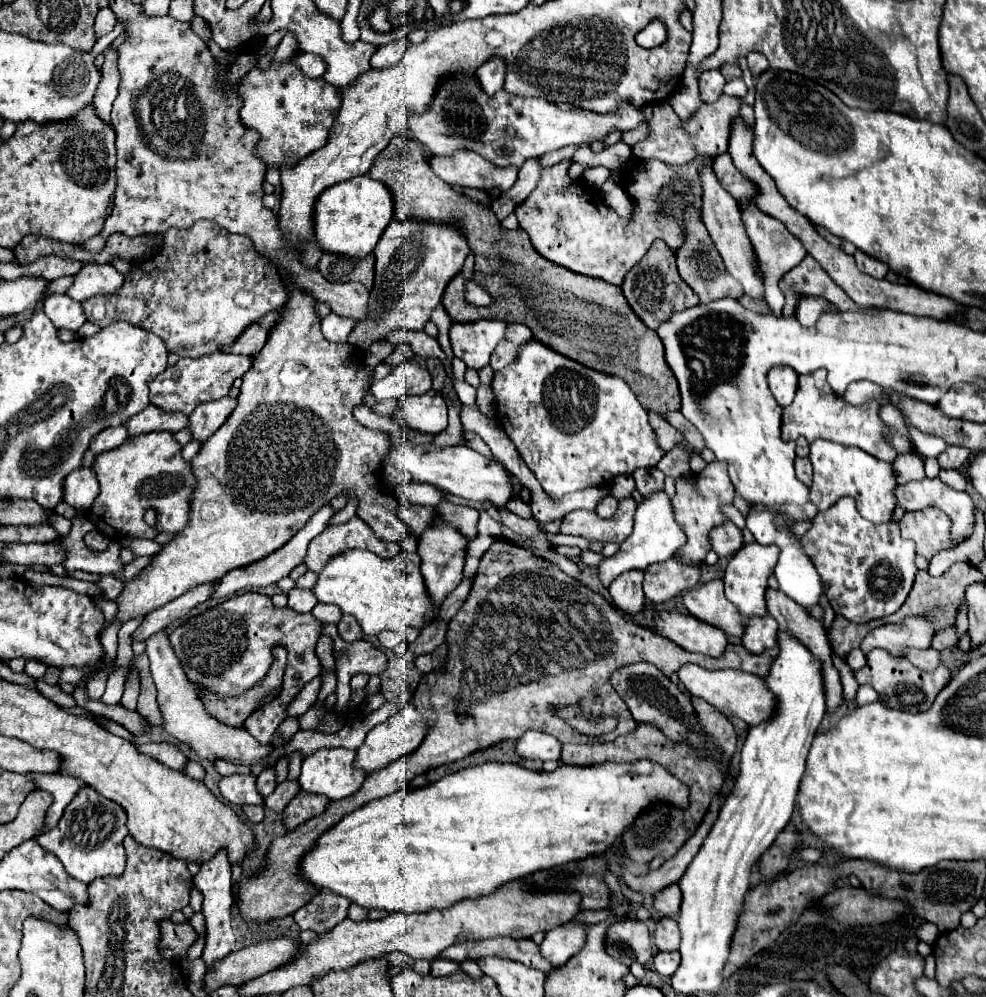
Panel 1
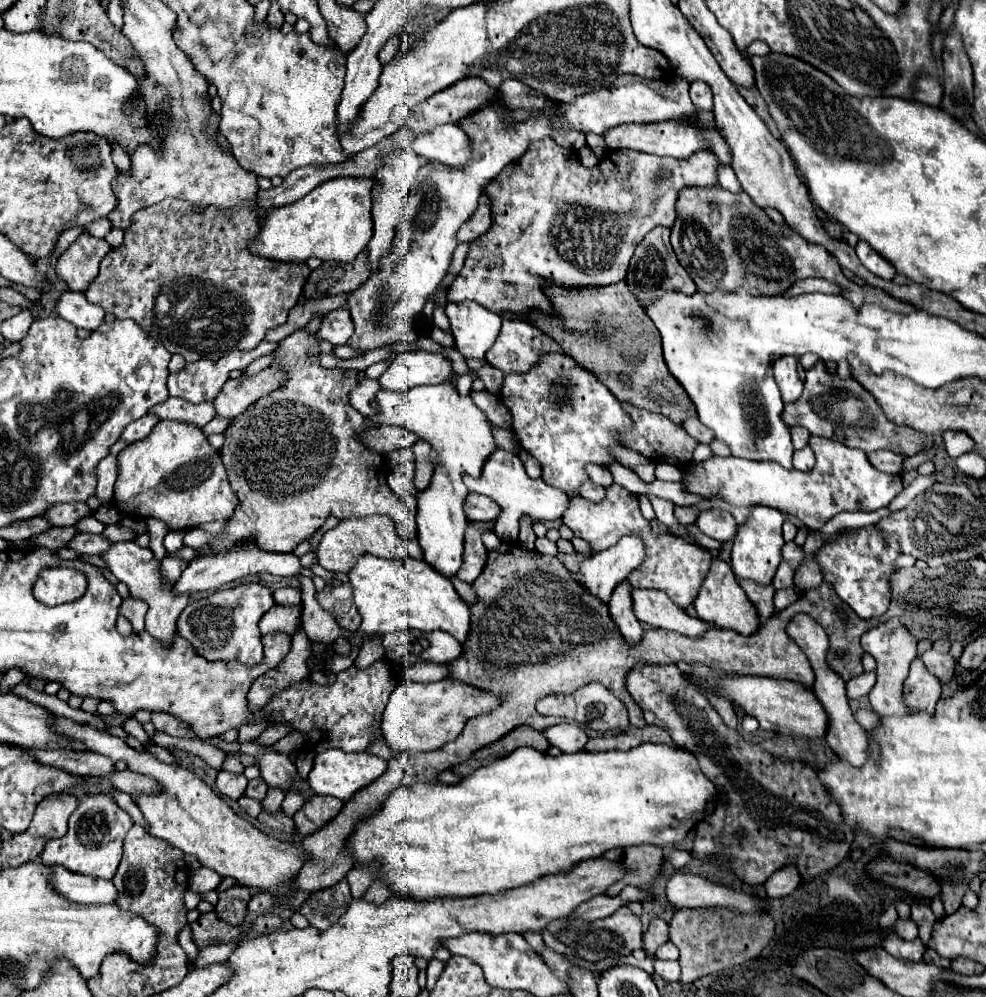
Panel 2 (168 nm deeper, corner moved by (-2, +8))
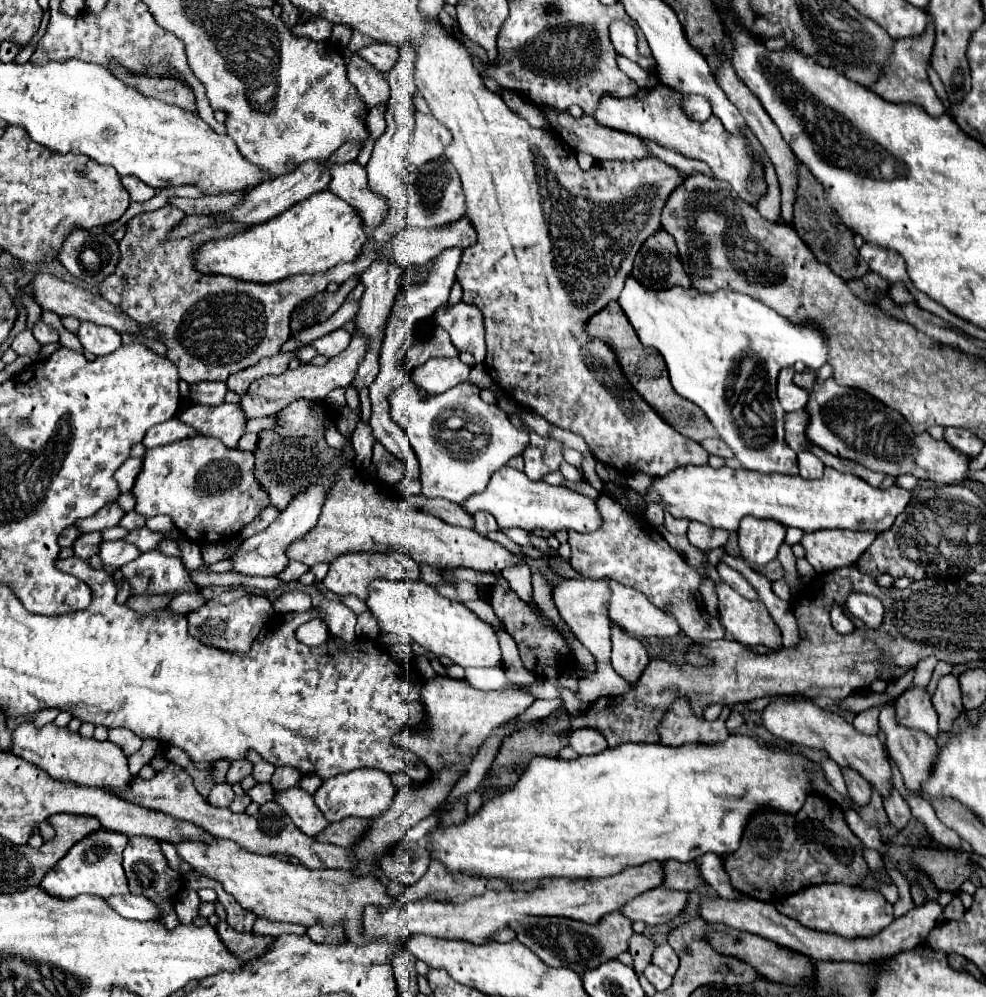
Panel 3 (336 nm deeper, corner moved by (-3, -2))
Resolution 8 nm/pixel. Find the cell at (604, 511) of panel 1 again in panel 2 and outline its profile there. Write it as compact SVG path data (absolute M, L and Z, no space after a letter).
M587 480L587 482L581 486L579 494L581 494L583 498L591 500L591 502L601 502L601 500L605 498L605 488L603 488L603 486L597 486L597 484L593 484L591 480Z

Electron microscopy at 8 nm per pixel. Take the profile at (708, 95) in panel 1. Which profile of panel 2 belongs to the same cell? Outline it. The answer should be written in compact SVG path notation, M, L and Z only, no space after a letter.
M703 80L691 82L691 100L699 108L713 108L713 92Z

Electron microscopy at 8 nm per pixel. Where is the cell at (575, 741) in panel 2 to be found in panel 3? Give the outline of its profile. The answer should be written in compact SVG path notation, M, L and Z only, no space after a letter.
M580 728L572 732L570 748L578 754L598 754L608 748L608 742L596 728Z

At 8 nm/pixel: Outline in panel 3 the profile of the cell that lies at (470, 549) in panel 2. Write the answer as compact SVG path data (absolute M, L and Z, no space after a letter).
M478 512L478 514L474 514L474 522L476 522L474 530L476 530L478 534L482 534L482 536L484 536L486 532L490 532L490 530L498 530L498 524L496 524L494 516L488 514L488 512Z

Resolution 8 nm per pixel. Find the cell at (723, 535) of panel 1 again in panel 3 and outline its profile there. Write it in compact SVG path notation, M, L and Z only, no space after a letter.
M690 522L686 536L688 536L690 544L696 546L698 550L702 550L702 552L710 552L714 548L720 548L728 540L726 530L718 530L718 528L712 528L712 526L702 526L700 522Z

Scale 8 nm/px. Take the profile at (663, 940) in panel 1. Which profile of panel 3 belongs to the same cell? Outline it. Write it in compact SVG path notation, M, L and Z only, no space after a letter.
M634 934L630 938L630 944L628 944L628 952L632 954L634 958L634 970L636 974L642 974L644 968L650 964L652 960L652 950L654 950L654 942L646 936L640 936L640 934Z

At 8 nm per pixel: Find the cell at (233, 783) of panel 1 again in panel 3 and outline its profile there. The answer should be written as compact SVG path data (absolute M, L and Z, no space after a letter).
M216 784L216 786L210 790L210 794L208 794L206 800L208 800L212 806L218 806L218 808L230 806L230 802L234 800L232 786L230 786L230 784Z

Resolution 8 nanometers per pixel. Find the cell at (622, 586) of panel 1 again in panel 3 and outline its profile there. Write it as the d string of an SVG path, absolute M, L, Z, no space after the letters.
M612 626L612 668L622 678L626 678L626 682L634 684L640 680L648 662L650 660L642 642L636 638L628 638L624 630Z

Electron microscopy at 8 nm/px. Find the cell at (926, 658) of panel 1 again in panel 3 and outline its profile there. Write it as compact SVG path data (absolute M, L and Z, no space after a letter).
M948 674L942 676L938 682L938 688L932 696L932 706L938 714L938 728L940 732L950 732L954 720L962 714L962 696L960 696L960 684L958 678Z

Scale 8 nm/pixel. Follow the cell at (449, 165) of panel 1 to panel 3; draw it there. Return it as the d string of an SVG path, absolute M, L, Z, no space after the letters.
M414 110L414 130L408 160L414 166L420 166L428 160L442 156L448 144L450 144L450 130L446 130L446 126L442 126L442 122L438 122L434 116Z

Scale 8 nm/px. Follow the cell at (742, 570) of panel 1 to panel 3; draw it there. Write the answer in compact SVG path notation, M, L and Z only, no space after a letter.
M746 516L738 528L738 544L742 558L750 564L766 564L776 558L778 546L784 542L786 528L776 520L760 520Z

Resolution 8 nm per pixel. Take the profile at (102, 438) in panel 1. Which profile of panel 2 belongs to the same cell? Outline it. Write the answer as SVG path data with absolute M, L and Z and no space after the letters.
M147 414L147 416L139 418L139 420L133 420L133 422L129 422L129 424L123 428L121 440L129 442L129 444L131 444L131 442L137 442L137 440L145 438L157 422L159 422L159 418L155 418L153 414Z

